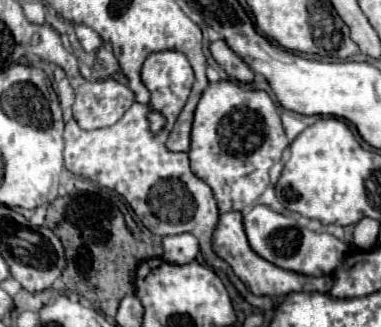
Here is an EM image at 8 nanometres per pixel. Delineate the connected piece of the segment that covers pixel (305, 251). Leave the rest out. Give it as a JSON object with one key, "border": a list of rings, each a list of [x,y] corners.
{"border":[[[254,206],[254,208],[246,210],[244,212],[244,230],[248,236],[248,244],[260,258],[264,258],[284,270],[292,270],[292,272],[298,272],[304,276],[314,276],[314,278],[332,274],[332,270],[342,260],[342,252],[348,248],[338,238],[302,228],[292,216],[274,212],[268,206]]]}

